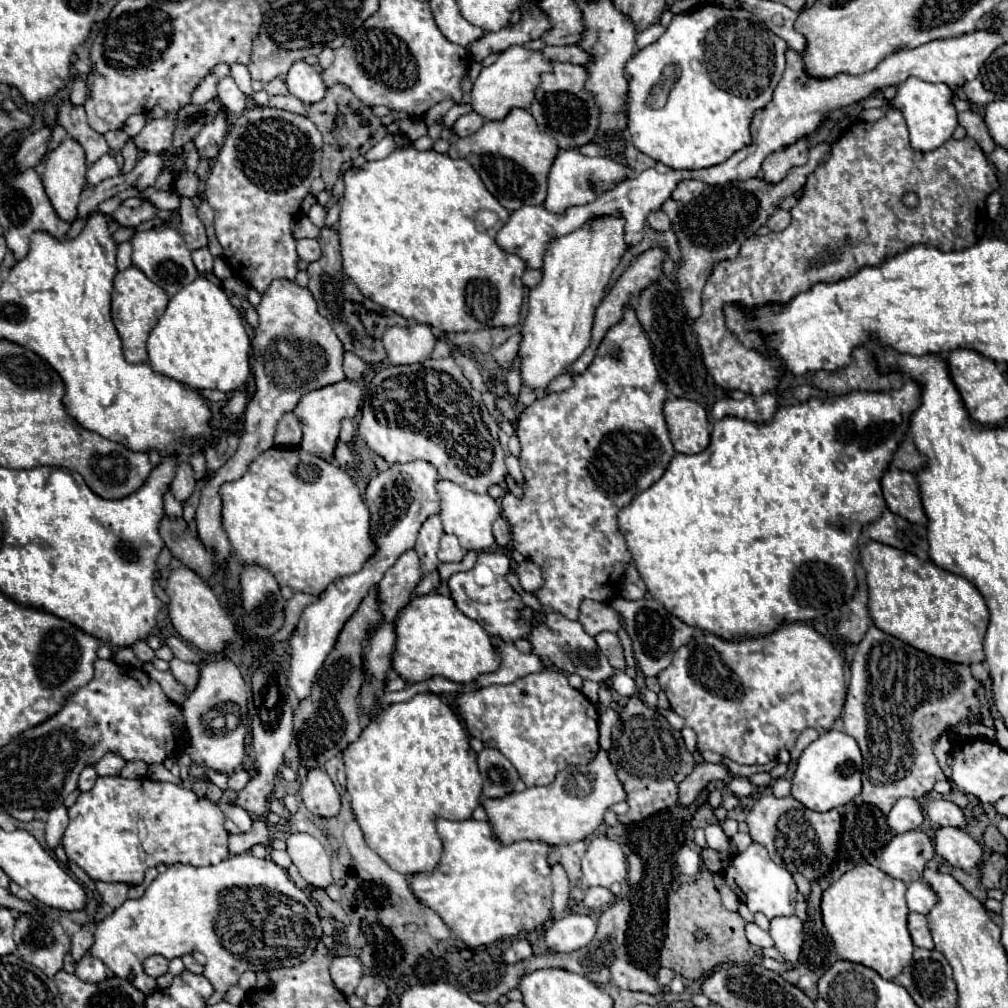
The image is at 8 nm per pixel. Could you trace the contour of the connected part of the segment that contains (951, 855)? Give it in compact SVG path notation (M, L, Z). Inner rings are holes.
M938 828L934 844L936 852L950 866L980 872L980 866L984 862L984 850L972 836L968 836L960 828Z

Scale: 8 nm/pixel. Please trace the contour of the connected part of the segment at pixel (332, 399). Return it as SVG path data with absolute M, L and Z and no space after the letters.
M342 380L342 382L336 382L328 388L308 392L308 396L304 396L304 400L300 400L300 404L294 410L300 424L302 424L302 432L304 432L300 448L330 462L334 458L334 446L340 436L340 422L344 418L356 416L356 412L360 408L360 400L362 400L362 386L352 380Z

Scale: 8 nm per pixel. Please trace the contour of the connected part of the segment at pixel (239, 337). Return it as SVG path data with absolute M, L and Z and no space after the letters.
M198 276L168 302L166 312L148 336L148 356L154 372L174 378L194 390L238 390L250 374L250 338L238 310L224 290Z

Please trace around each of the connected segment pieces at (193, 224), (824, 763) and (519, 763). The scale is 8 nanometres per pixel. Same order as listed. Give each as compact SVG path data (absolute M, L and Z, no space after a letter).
M182 198L178 212L180 212L180 234L184 236L184 242L188 244L188 248L196 250L206 246L208 242L206 230L196 214L196 204L192 202L192 198Z
M828 730L820 734L800 756L794 778L792 796L800 800L806 808L816 812L826 812L848 804L862 792L862 754L858 742L840 730Z
M546 668L518 678L506 686L488 686L458 696L458 710L470 736L480 738L484 746L498 748L518 770L526 786L546 786L568 766L594 760L598 746L598 710L596 704L570 688L564 672Z

